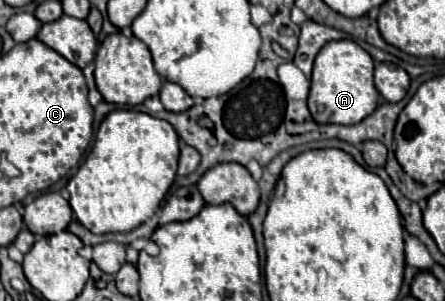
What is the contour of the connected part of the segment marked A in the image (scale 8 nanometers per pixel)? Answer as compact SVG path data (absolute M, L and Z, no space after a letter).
M354 40L328 42L314 60L308 108L318 124L358 124L378 106L380 92L374 86L374 60Z

